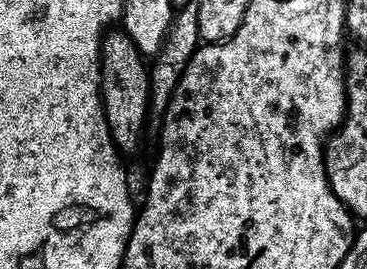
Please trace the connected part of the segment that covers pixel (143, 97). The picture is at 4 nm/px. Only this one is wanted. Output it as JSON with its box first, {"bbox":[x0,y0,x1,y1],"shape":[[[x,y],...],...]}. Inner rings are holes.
{"bbox":[100,30,150,154],"shape":[[[121,30],[107,31],[102,37],[100,91],[114,147],[122,154],[136,151],[142,140],[142,127],[150,112],[150,74],[142,53]]]}

